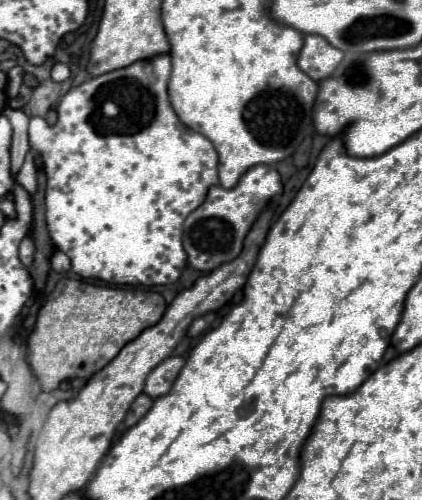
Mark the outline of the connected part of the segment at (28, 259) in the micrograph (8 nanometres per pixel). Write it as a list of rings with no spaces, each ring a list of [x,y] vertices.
[[[25,237],[19,245],[19,259],[25,267],[29,267],[33,263],[33,253],[35,253],[35,245],[33,245],[31,237]]]

